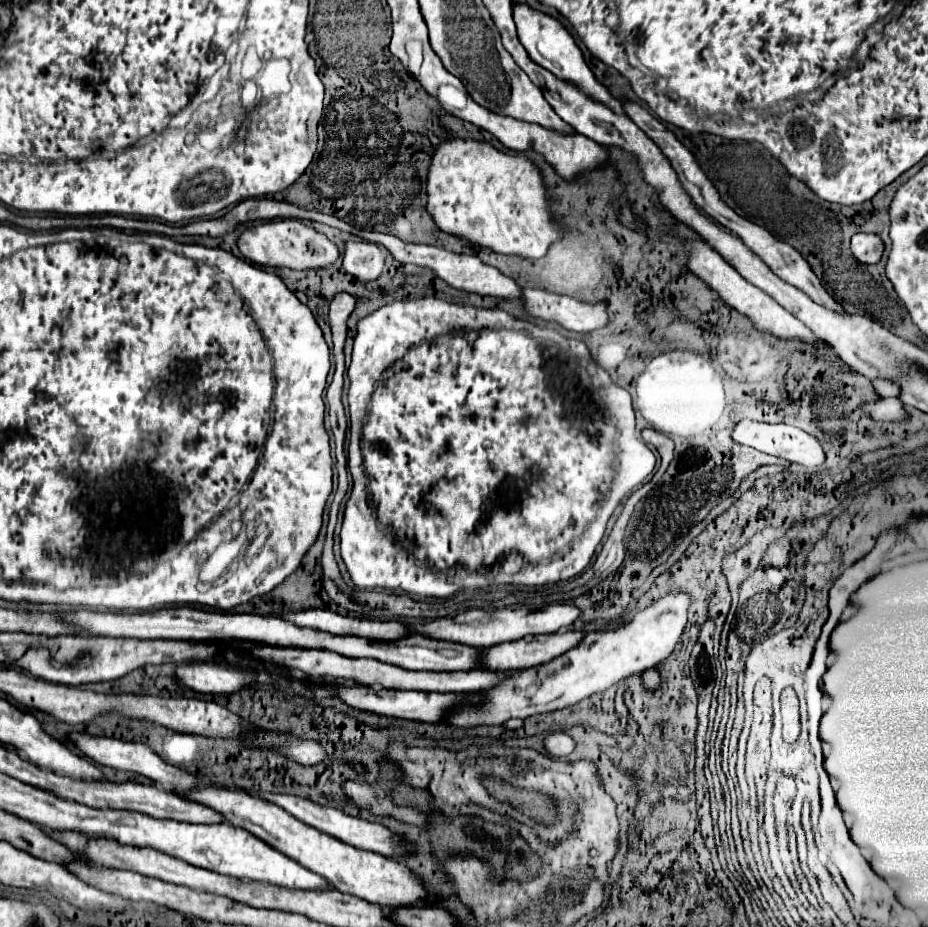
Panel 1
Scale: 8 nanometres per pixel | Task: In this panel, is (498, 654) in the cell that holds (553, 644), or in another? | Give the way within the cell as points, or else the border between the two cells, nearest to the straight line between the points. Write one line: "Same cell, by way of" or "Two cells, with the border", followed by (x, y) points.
Same cell, by way of (526, 660)

